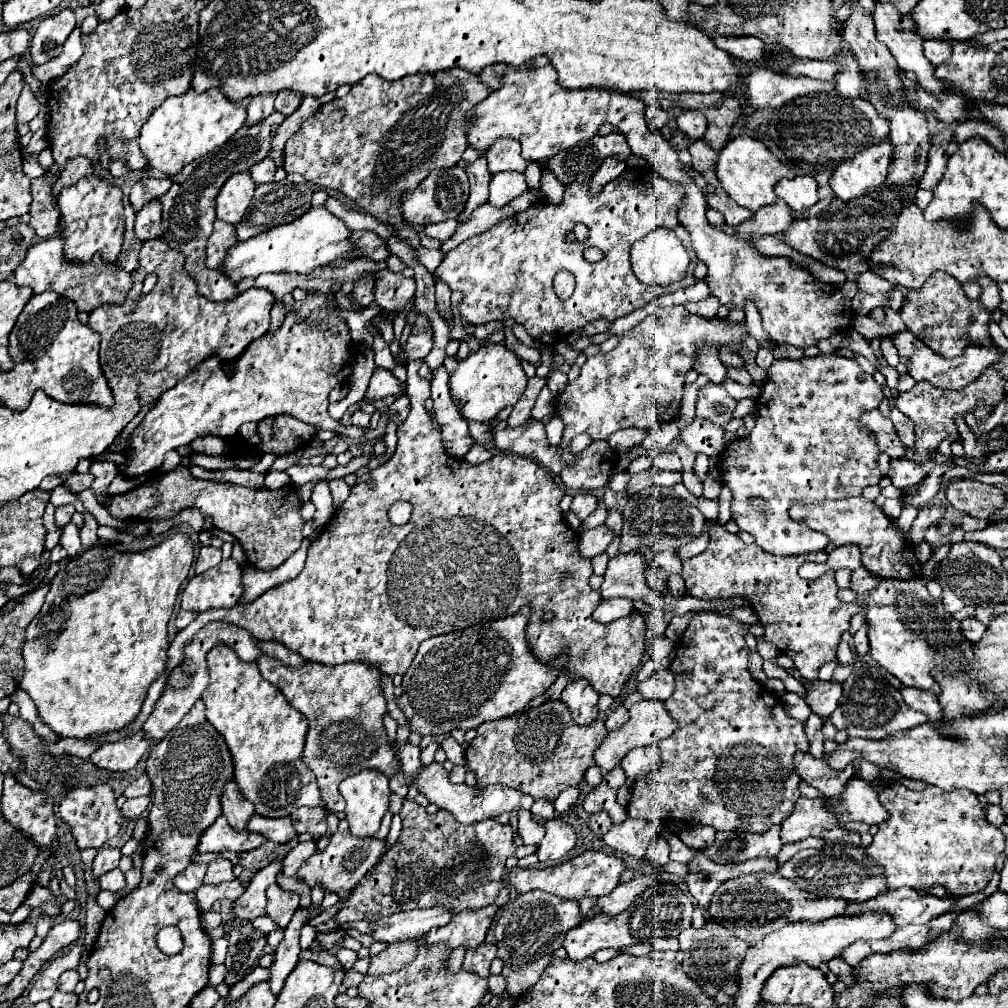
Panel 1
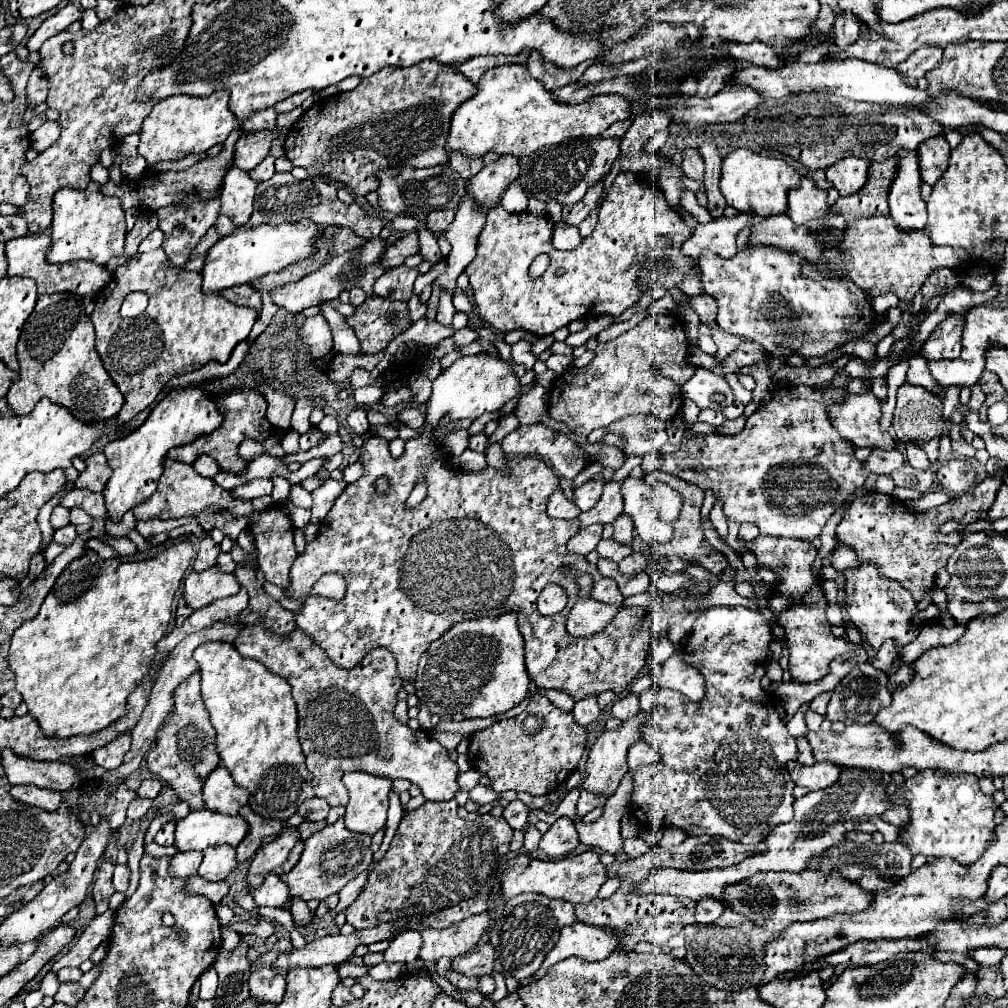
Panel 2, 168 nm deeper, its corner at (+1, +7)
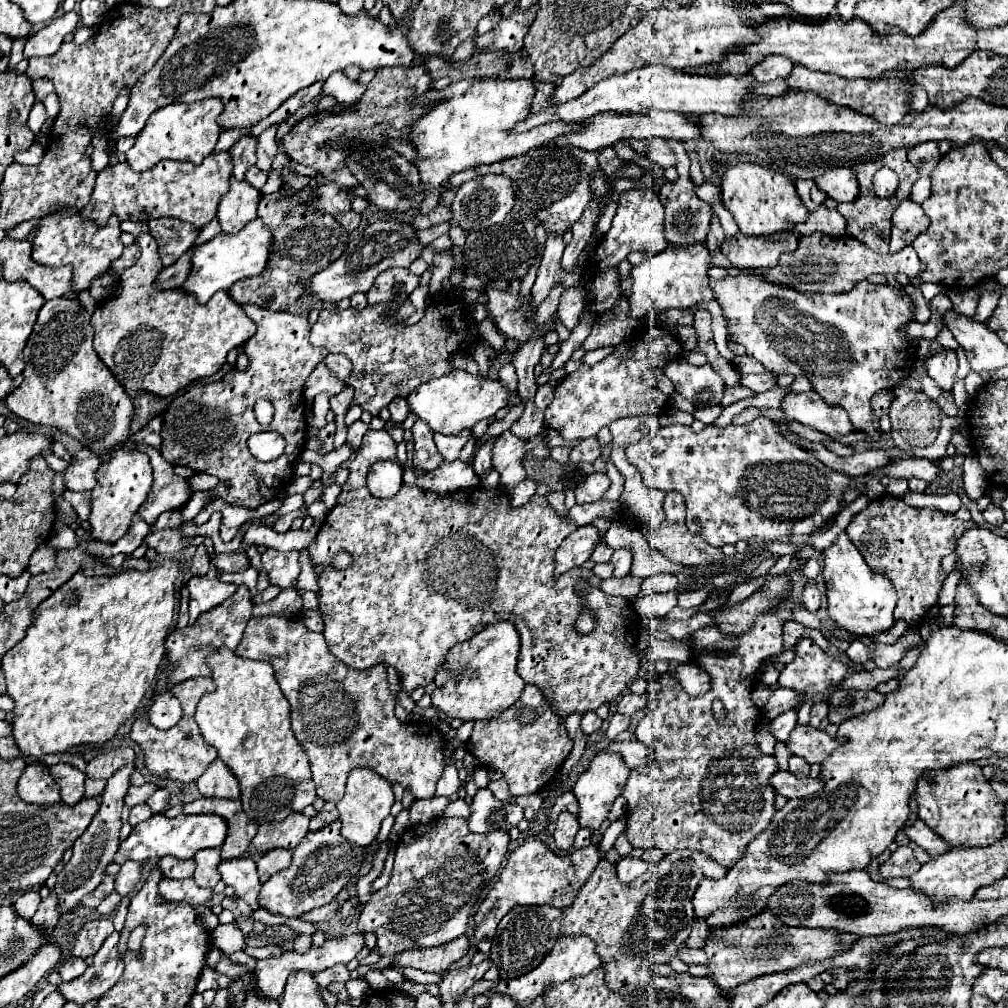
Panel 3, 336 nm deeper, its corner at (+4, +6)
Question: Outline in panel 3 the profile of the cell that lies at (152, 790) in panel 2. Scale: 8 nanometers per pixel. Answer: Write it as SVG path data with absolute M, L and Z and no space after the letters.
M160 788L152 794L152 798L146 802L154 814L162 814L168 808L168 800L170 800L170 792L166 788Z

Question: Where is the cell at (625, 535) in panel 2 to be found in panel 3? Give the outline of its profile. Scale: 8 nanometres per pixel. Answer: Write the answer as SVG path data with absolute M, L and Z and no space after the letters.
M620 548L612 554L610 558L610 564L614 566L614 572L612 576L614 578L622 578L622 576L628 576L630 574L630 564L632 564L632 552L628 548Z

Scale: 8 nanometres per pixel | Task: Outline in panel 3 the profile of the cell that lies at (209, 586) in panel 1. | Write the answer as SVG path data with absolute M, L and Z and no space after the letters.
M192 576L188 582L188 590L190 590L190 622L194 622L200 614L228 600L236 592L236 584L226 584L208 576Z

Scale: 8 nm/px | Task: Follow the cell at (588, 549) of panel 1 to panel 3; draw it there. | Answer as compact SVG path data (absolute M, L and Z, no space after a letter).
M592 524L576 528L576 532L572 532L556 550L556 556L554 556L556 572L554 574L560 576L576 566L582 566L590 558L598 542L600 542L600 532Z

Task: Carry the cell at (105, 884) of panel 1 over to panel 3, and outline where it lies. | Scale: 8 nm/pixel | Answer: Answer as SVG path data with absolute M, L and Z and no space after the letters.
M132 860L124 862L120 868L120 874L116 876L116 892L120 896L128 896L140 882L140 876L142 876L142 864Z

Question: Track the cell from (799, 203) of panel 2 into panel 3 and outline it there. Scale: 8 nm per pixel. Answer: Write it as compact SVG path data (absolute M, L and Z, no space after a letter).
M820 206L816 212L810 212L808 222L796 226L796 234L826 234L830 238L844 238L846 232L846 220L838 214L838 210L828 210L826 206Z

